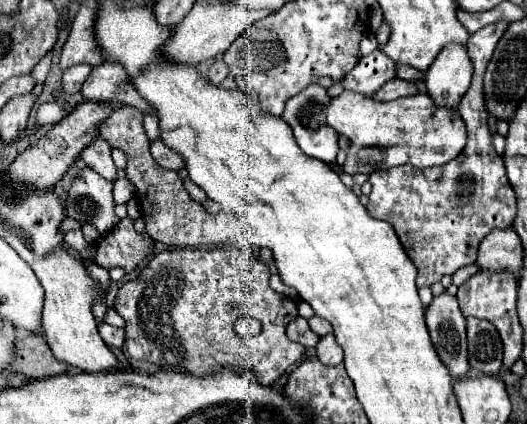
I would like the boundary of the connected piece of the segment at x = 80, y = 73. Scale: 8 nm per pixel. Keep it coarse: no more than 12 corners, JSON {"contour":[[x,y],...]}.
{"contour":[[79,63],[63,73],[63,89],[77,93],[93,67]]}

